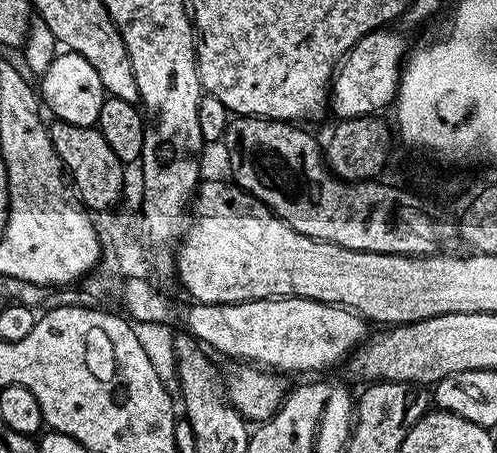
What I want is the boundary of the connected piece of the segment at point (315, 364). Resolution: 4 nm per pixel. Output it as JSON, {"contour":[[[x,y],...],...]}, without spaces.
{"contour":[[[270,297],[224,305],[191,303],[188,306],[186,332],[208,350],[283,375],[311,373],[314,369],[327,369],[338,361],[346,362],[369,336],[368,322],[354,309],[308,297]]]}

